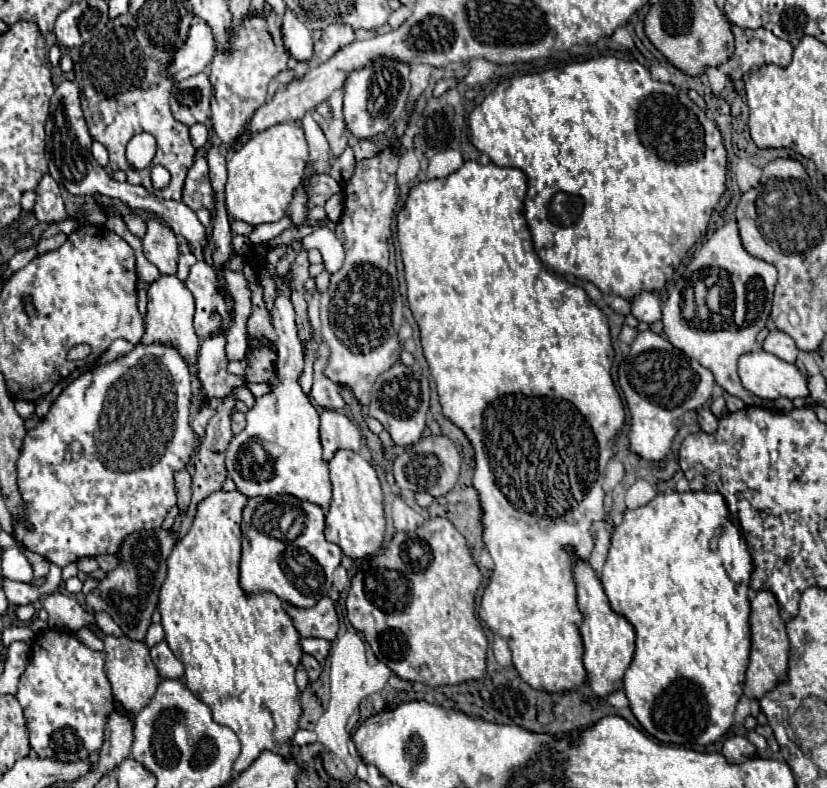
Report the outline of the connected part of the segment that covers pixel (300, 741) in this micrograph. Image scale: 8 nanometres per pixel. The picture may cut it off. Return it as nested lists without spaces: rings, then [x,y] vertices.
[[[298,729],[295,734],[293,734],[293,740],[291,744],[295,746],[303,746],[305,744],[312,744],[316,741],[316,735],[313,731]]]

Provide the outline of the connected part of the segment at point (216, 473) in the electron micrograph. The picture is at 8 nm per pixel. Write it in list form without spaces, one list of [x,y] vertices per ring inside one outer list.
[[[239,388],[231,390],[231,394],[227,394],[227,396],[221,400],[221,404],[217,406],[215,416],[213,416],[213,418],[209,420],[209,424],[207,424],[205,438],[199,442],[199,448],[197,448],[197,452],[195,452],[195,456],[193,456],[193,462],[195,462],[193,486],[191,486],[193,498],[191,498],[191,504],[189,504],[189,510],[187,510],[187,514],[185,514],[185,518],[183,518],[183,522],[181,522],[179,536],[183,536],[183,534],[189,530],[197,504],[199,504],[203,498],[207,498],[211,492],[219,490],[219,488],[223,486],[225,478],[227,478],[227,470],[225,470],[225,462],[223,462],[223,460],[225,460],[225,448],[227,448],[229,440],[233,438],[233,432],[231,432],[231,412],[233,412],[233,408],[235,408],[235,404],[237,404],[237,396],[235,396],[237,390],[239,390]]]

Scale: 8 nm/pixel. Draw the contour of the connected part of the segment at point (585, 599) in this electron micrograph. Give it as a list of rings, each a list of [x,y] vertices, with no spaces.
[[[577,562],[573,568],[577,582],[577,602],[585,620],[581,624],[581,638],[585,644],[583,664],[587,670],[587,684],[597,698],[605,698],[623,688],[623,674],[629,668],[635,652],[635,630],[633,626],[619,614],[615,614],[609,606],[607,594],[595,576],[593,568],[587,562]]]

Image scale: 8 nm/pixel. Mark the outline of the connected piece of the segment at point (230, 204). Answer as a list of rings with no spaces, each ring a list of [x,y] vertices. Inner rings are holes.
[[[295,122],[275,124],[263,132],[253,134],[237,152],[227,156],[227,184],[225,204],[227,212],[247,224],[279,222],[287,214],[293,190],[301,184],[301,174],[309,158],[307,140]]]

